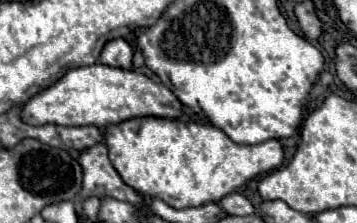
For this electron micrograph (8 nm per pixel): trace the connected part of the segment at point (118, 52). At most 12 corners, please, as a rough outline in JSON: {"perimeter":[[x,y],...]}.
{"perimeter":[[123,38],[109,40],[99,62],[131,70],[133,50]]}

